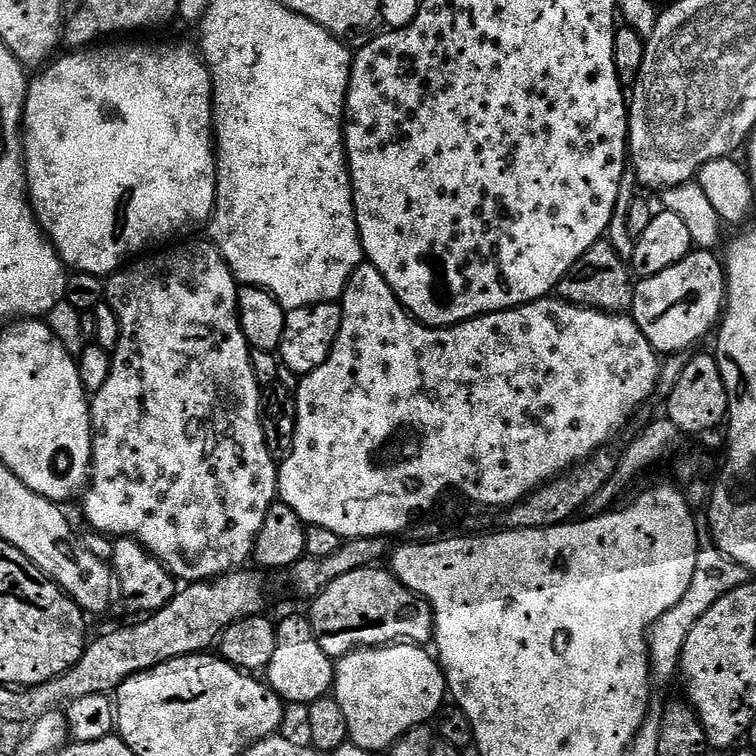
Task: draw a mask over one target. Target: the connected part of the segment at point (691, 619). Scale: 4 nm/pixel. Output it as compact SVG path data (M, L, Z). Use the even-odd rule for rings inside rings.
M701 543L694 578L690 582L686 594L682 594L682 602L678 602L678 606L674 606L670 610L666 610L666 614L662 614L662 618L654 621L647 633L646 643L653 681L668 680L672 675L675 677L679 673L680 652L686 646L686 638L692 627L698 622L698 618L702 618L702 614L706 614L706 610L710 610L710 606L714 606L714 602L718 602L718 598L722 598L738 586L749 583L749 580L750 573L747 568L743 568L741 564L735 564L715 544Z

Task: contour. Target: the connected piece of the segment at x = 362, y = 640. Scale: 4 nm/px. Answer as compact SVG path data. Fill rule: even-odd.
M373 566L342 574L330 586L320 591L311 601L311 635L326 650L326 654L339 658L355 652L361 646L387 646L397 642L411 642L424 646L434 636L434 613L431 604L422 596L411 592L391 571Z

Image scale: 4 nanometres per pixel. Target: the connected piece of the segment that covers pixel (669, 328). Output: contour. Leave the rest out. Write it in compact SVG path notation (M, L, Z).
M693 250L670 270L643 277L633 287L632 321L657 354L684 354L691 344L717 327L726 307L726 273L716 254L712 250Z

